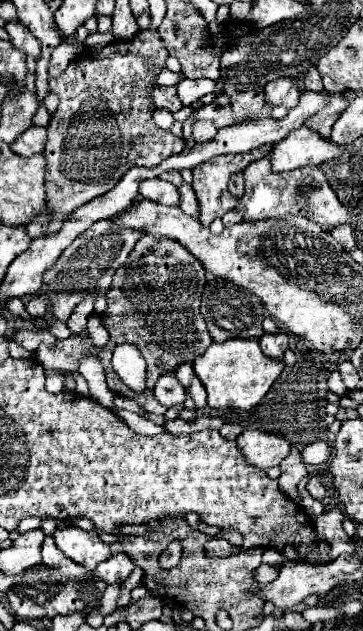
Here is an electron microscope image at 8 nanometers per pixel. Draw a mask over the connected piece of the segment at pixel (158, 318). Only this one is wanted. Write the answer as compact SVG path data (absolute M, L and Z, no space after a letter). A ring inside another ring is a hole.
M144 235L132 249L128 261L116 271L110 291L106 295L108 307L100 315L100 319L102 319L102 325L110 333L108 345L96 347L88 335L72 333L68 339L58 341L56 347L48 347L42 343L36 351L36 359L44 369L74 371L74 361L78 361L84 353L88 351L98 353L102 357L102 365L104 365L106 379L108 379L108 389L112 393L134 397L146 411L164 415L168 407L159 404L153 394L158 377L162 373L172 373L180 363L192 363L212 343L204 317L200 313L200 297L202 297L204 285L206 285L206 277L204 277L202 265L178 241L152 239ZM122 333L138 333L138 337L134 337L132 343L138 347L142 357L148 361L146 391L140 395L130 391L122 383L122 379L114 373L112 363L110 363L114 347L126 341L126 335Z

